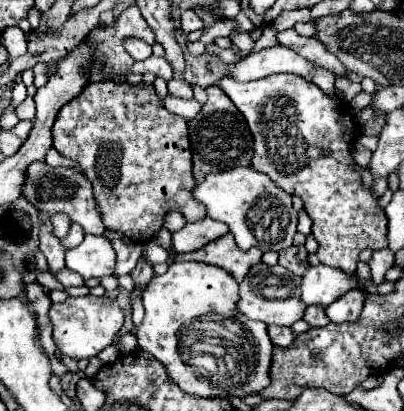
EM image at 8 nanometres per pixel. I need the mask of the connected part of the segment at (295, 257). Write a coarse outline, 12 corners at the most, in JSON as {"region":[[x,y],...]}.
{"region":[[305,246],[279,252],[279,264],[303,276],[309,268]]}

